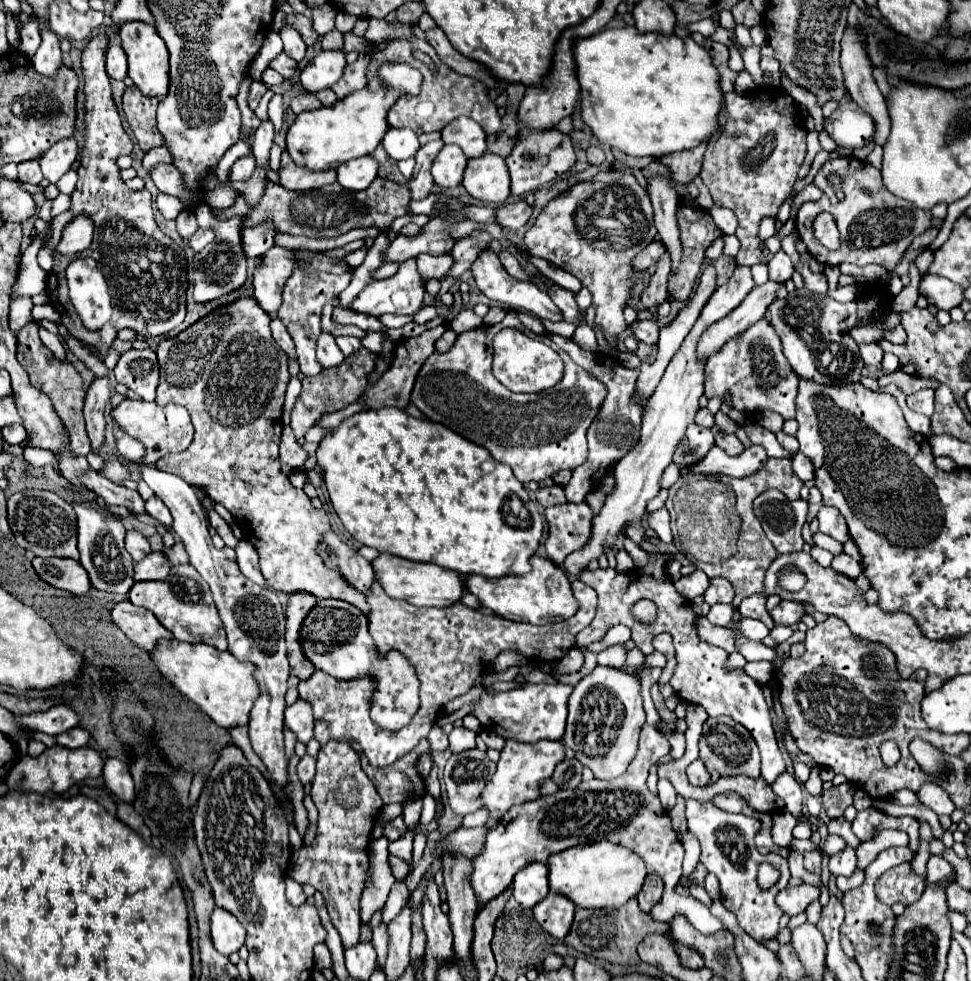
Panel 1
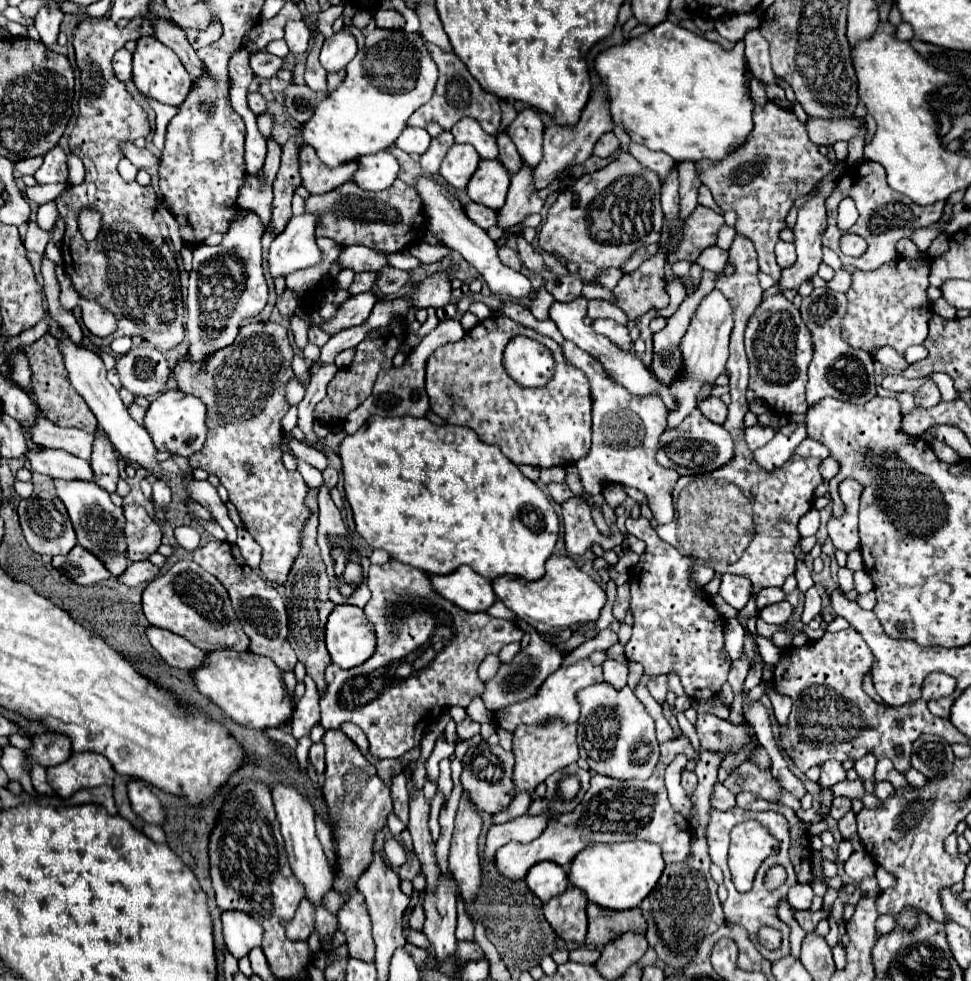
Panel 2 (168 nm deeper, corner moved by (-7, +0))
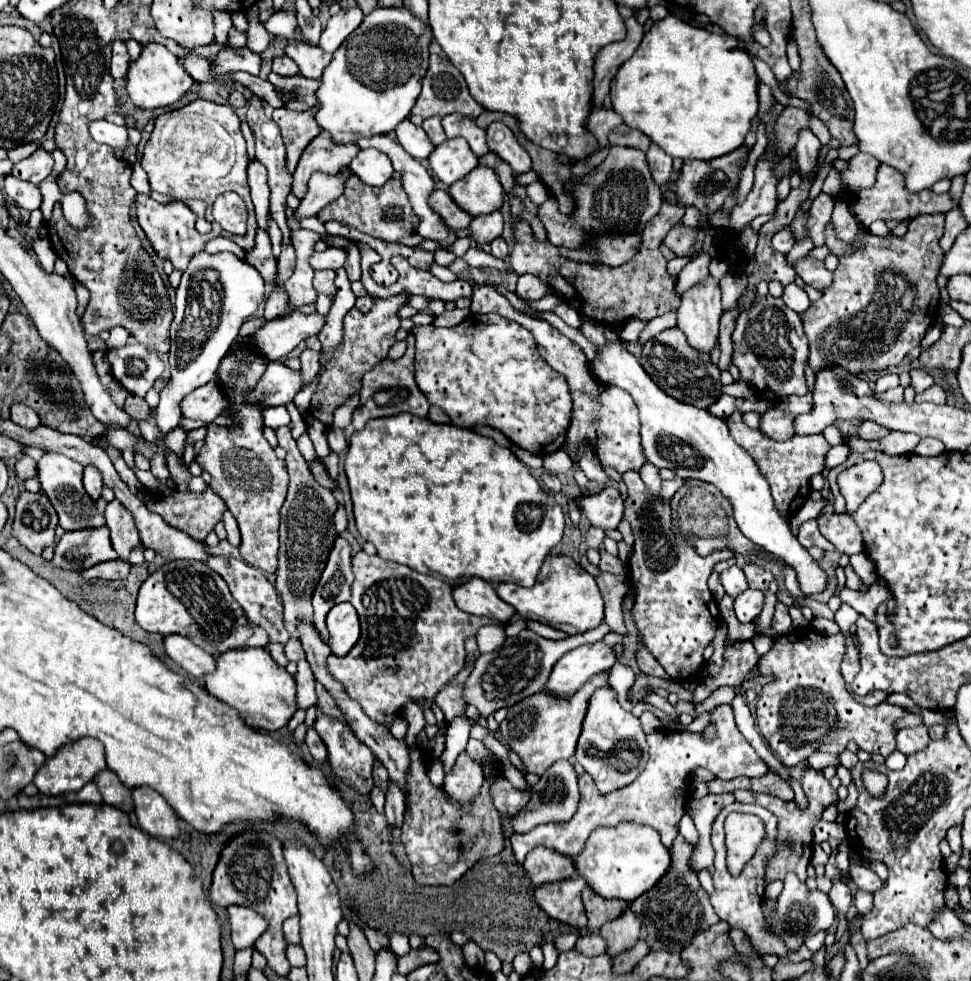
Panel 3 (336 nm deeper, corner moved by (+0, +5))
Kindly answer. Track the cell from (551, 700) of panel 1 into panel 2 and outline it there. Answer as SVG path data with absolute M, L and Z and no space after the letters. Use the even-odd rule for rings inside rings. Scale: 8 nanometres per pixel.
M589 658L577 660L571 666L563 666L559 668L555 674L551 674L543 686L539 688L539 694L527 702L517 702L507 706L507 710L499 710L499 714L495 714L495 722L499 724L499 728L505 728L509 732L515 730L515 726L519 724L539 724L545 722L549 718L561 718L563 722L577 722L579 718L579 702L577 702L577 692L581 688L587 688L591 684L599 684L603 682L603 668L593 664Z

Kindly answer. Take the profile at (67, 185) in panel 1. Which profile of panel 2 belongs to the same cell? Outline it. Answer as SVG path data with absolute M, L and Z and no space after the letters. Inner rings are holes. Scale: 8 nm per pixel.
M35 184L35 186L25 186L23 196L41 206L45 202L53 202L65 188L67 184Z

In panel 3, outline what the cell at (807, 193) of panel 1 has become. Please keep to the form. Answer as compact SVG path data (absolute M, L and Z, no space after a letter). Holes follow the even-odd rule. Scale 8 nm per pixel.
M810 114L810 130L816 137L818 137L819 141L822 145L827 145L832 139L828 128L814 115Z

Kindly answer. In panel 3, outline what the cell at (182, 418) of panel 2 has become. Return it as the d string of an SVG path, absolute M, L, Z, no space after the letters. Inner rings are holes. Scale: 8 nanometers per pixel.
M212 379L208 385L202 385L188 393L188 397L184 397L184 401L180 403L180 411L184 419L212 423L220 415L224 405L224 393L220 393L218 381Z

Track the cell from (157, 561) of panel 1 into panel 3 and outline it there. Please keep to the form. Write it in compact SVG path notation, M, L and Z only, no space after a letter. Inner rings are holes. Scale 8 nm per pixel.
M114 559L114 561L106 561L100 565L94 565L86 571L82 571L82 577L86 579L124 579L130 575L130 563L122 561L122 559Z

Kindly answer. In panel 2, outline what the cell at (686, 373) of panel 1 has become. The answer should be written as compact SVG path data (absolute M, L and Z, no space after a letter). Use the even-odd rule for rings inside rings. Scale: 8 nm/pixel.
M713 290L711 294L707 294L701 304L697 306L695 314L691 316L691 324L683 336L681 342L681 350L683 350L683 374L669 386L671 392L675 394L679 408L677 412L671 412L667 416L667 426L675 428L679 426L679 420L683 420L687 414L691 414L693 408L697 408L695 402L695 394L699 394L699 386L703 386L703 382L715 382L715 378L725 370L725 362L729 356L729 334L733 330L733 318L731 318L731 306L729 302L723 298L723 294L719 290Z

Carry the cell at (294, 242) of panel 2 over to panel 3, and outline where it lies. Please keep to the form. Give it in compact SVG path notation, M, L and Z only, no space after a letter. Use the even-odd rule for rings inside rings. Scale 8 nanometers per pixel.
M350 171L338 173L338 175L314 173L308 183L308 195L302 199L300 207L294 211L294 219L302 221L304 217L312 217L320 209L324 209L328 203L332 203L336 197L340 197L348 175L352 175L352 173Z

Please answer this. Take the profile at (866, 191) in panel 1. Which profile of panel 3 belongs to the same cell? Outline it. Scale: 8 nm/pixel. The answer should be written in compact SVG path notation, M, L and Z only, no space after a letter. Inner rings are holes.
M880 165L878 167L878 173L876 173L876 183L874 187L870 189L860 189L856 193L846 193L846 203L850 207L850 213L852 217L856 219L858 223L858 241L854 243L844 243L836 237L834 233L834 227L832 223L826 225L824 229L824 237L826 237L826 247L830 249L830 253L838 255L838 257L848 257L848 253L854 253L856 249L862 249L864 247L864 233L868 233L868 227L870 223L874 223L876 219L882 219L882 221L890 221L890 219L914 219L918 215L932 215L932 213L946 213L954 207L954 203L950 201L948 193L944 195L936 195L932 189L926 189L926 191L920 191L920 193L908 193L904 189L904 179L902 175L888 167L888 165Z

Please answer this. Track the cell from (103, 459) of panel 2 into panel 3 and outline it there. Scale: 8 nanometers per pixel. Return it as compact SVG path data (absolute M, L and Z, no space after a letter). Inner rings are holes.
M94 465L84 467L84 487L92 499L98 499L102 493L104 483L100 481L100 471Z

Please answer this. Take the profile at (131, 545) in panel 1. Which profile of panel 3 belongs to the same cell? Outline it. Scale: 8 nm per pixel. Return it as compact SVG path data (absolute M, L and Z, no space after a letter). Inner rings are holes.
M116 499L106 505L104 515L106 515L106 525L110 529L114 551L120 555L120 559L128 559L132 549L142 543L140 533L136 529L136 521L132 521L128 509L124 509Z

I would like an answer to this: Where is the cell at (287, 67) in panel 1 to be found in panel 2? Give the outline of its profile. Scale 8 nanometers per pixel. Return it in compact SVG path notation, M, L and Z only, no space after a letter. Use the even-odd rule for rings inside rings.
M261 50L261 52L249 56L249 66L251 66L251 70L253 70L255 76L269 80L283 66L283 58L277 58L277 56Z

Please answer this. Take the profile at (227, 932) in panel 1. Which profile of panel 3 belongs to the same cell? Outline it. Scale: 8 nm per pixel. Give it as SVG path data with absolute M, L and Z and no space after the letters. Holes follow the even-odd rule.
M228 907L228 919L232 929L232 943L236 949L252 947L268 927L268 921L248 907Z

